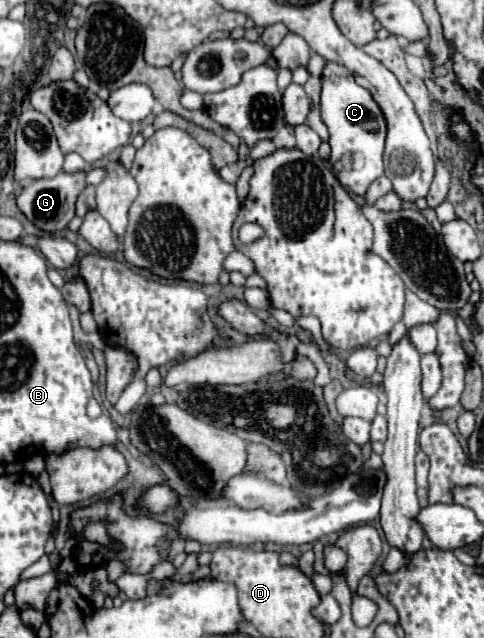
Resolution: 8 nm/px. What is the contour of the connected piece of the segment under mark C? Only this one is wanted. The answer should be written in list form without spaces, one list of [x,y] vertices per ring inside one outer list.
[[[328,62],[322,72],[322,120],[330,132],[332,154],[328,162],[340,184],[358,196],[364,196],[368,186],[384,174],[384,138],[386,138],[386,120],[378,104],[372,100],[370,92],[356,84],[348,68]]]

